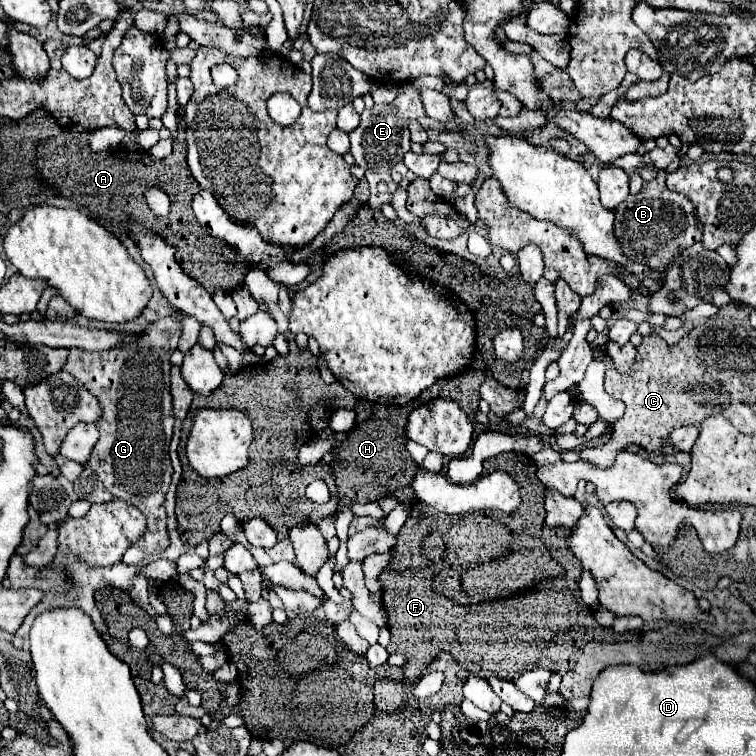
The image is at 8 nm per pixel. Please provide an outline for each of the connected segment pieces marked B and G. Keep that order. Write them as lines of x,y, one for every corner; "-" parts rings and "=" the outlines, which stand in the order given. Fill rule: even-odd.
663,172
663,180
659,184
645,182
639,194
629,194
625,202
615,210
615,236
625,248
627,256
635,260
643,260
647,266
663,272
671,256
679,250
701,240
703,230
699,230
699,220
695,216
695,206
683,194
675,194
665,186
667,172
=
179,312
161,318
149,324
147,332
141,334
137,342
113,350
87,352
71,348
63,366
63,370
99,398
103,408
103,416
97,422
101,438
97,440
87,466
115,498
131,502
147,518
147,532
127,548
123,556
125,564
139,564
143,558
159,554
169,546
165,494
173,474
169,442
175,422
169,394
169,356
177,348
177,340
183,332
181,320
183,314

